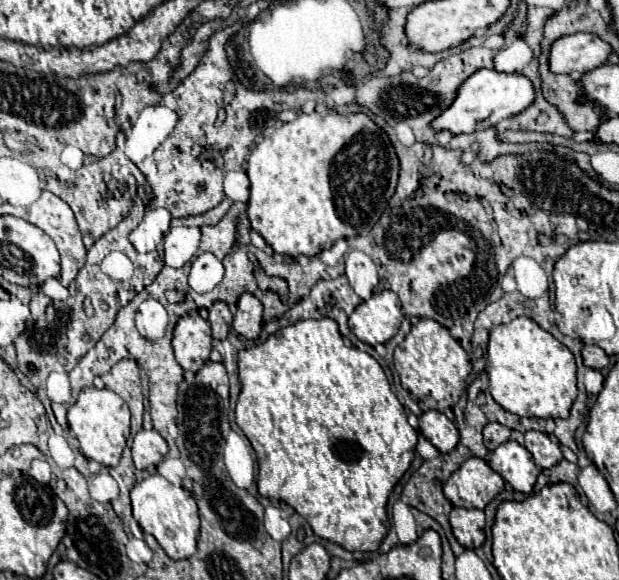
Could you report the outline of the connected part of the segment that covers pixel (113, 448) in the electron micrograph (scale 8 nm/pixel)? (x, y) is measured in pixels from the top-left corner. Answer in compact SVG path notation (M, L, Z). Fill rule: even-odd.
M84 388L76 404L68 410L68 426L80 442L80 450L86 458L104 466L118 466L126 440L130 436L131 413L128 404L108 388Z

